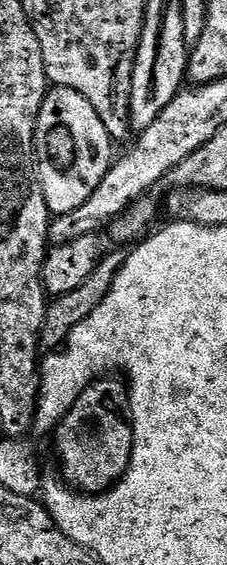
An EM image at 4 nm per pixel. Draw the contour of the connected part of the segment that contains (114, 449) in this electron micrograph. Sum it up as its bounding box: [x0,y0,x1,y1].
[54,381,132,494]

